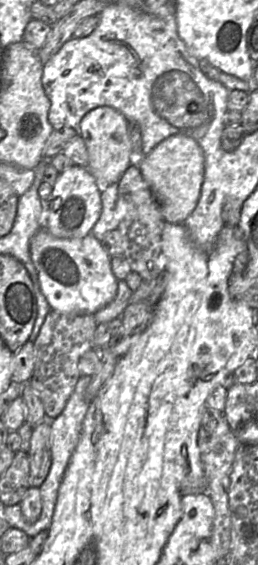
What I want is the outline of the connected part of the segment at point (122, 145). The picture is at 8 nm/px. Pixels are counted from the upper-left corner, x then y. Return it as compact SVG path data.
M99 106L90 110L80 122L80 135L88 151L87 169L95 178L100 191L111 184L118 184L124 172L133 163L128 124L126 117L110 106Z

